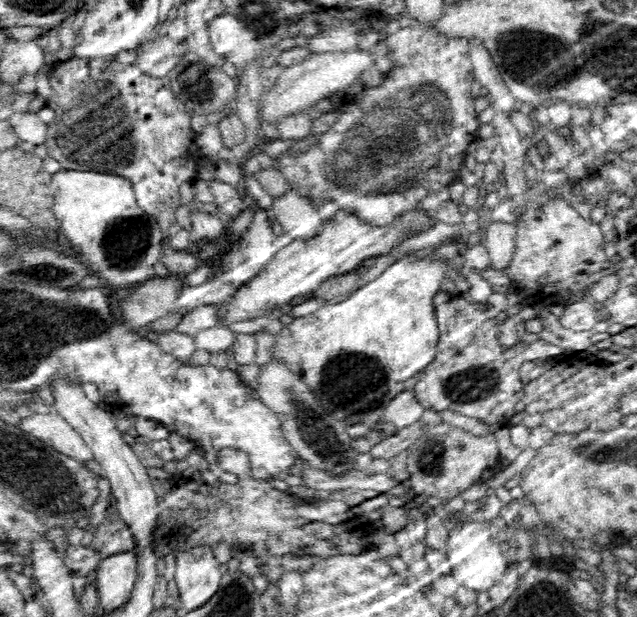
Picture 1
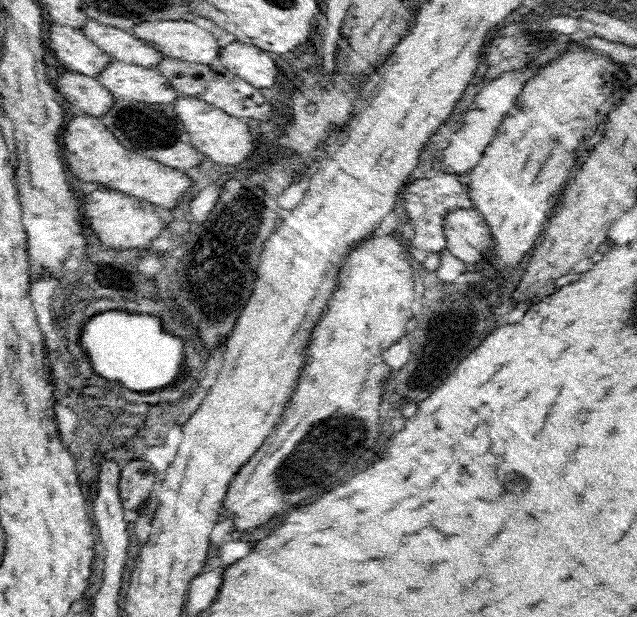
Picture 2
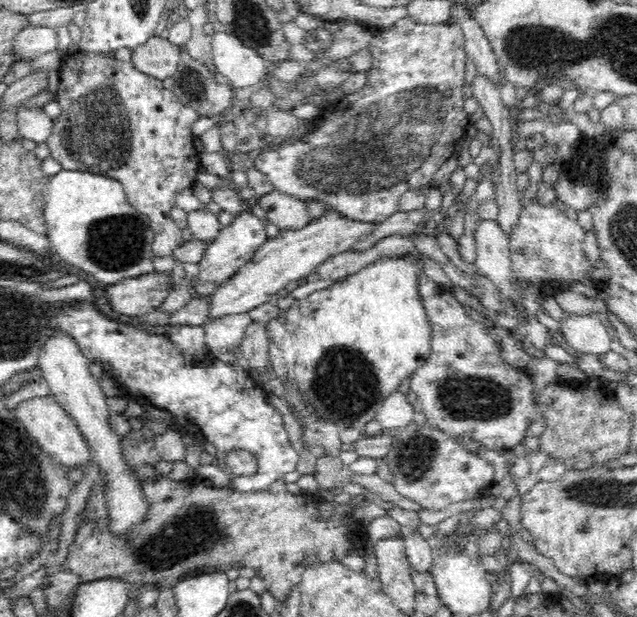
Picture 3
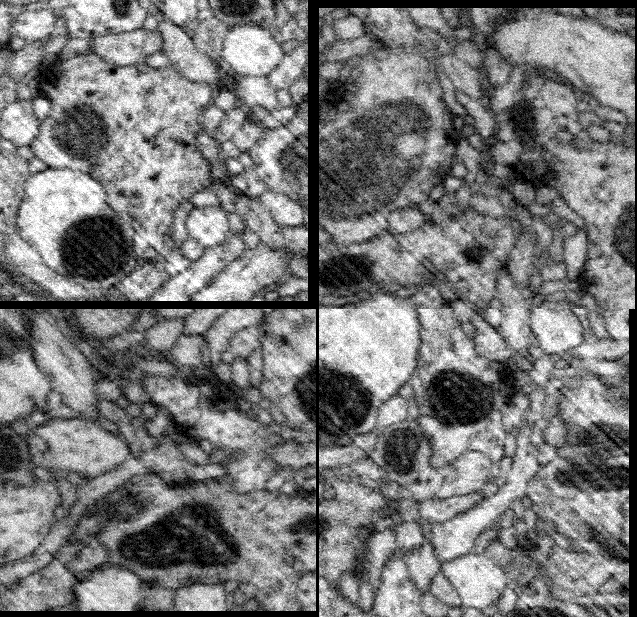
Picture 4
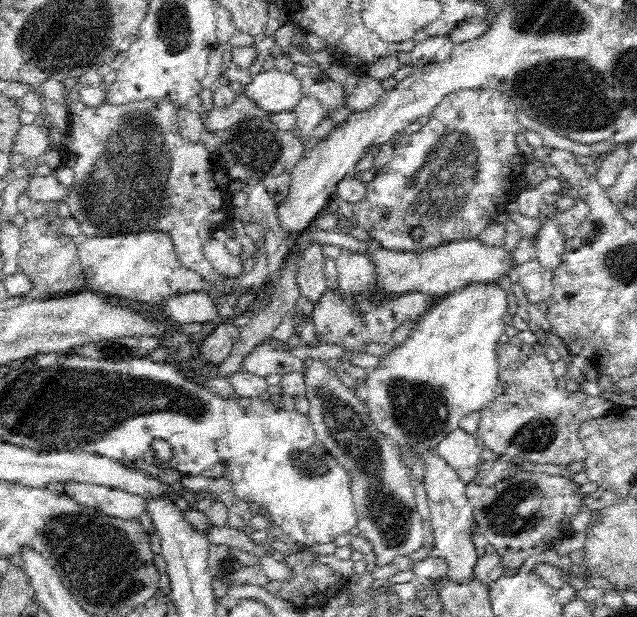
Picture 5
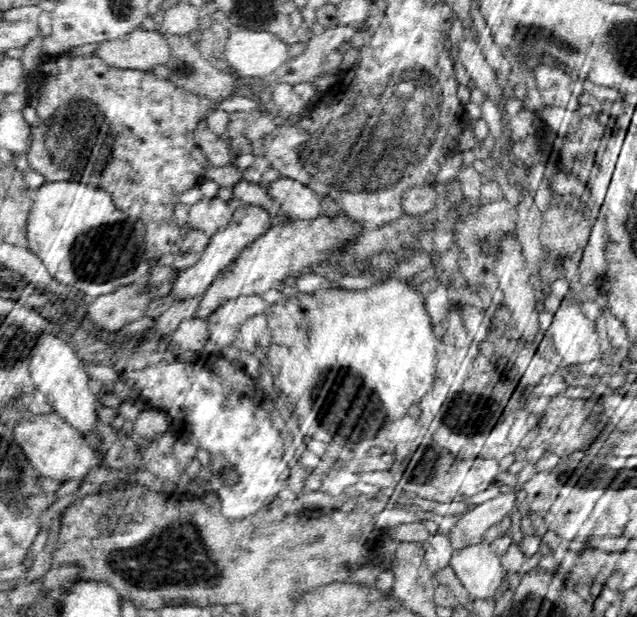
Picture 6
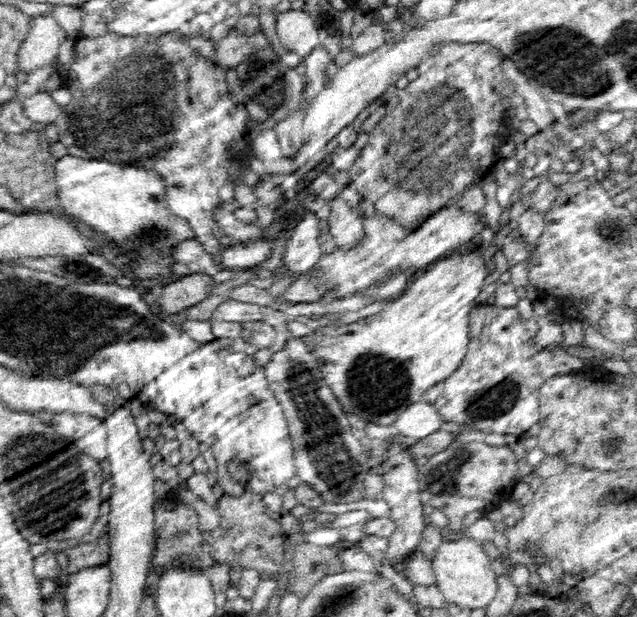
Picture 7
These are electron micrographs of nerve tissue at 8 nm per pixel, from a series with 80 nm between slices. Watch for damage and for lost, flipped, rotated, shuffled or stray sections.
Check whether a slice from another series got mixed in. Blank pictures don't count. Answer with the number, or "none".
2

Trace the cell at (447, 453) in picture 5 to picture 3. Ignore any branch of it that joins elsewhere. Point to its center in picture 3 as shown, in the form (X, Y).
(397, 411)

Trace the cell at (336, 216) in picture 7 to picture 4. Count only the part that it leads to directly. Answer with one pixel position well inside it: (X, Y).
(290, 214)

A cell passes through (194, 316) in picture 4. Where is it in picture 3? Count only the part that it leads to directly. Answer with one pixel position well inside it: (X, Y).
(293, 254)

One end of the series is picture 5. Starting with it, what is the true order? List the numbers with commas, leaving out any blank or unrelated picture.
5, 7, 1, 3, 6, 4

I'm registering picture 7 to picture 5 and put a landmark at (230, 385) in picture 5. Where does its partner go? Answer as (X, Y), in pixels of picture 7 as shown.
(200, 323)

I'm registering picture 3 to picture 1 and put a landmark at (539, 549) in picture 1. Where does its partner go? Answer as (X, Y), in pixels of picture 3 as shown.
(527, 582)

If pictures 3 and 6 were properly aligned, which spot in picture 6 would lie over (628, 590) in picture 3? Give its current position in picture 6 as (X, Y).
(627, 557)

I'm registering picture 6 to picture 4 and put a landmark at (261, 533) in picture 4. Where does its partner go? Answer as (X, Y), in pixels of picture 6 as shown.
(255, 558)

